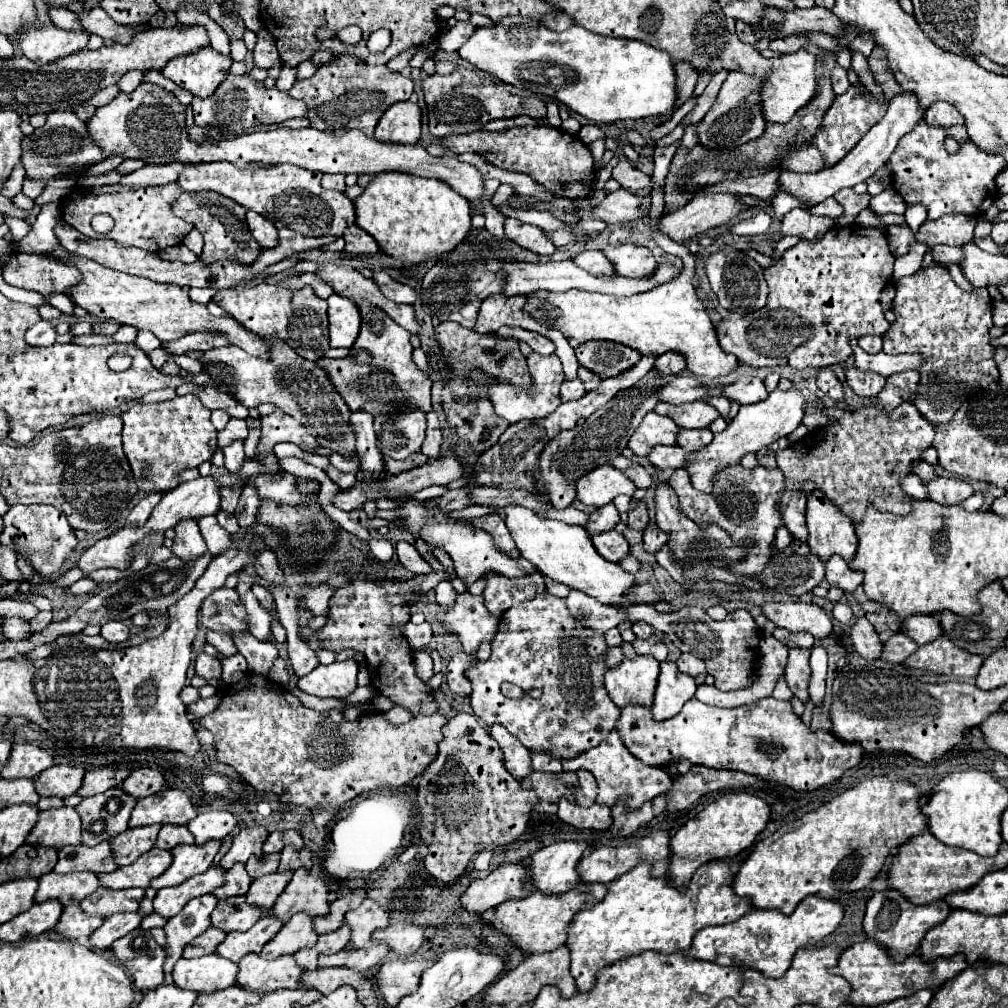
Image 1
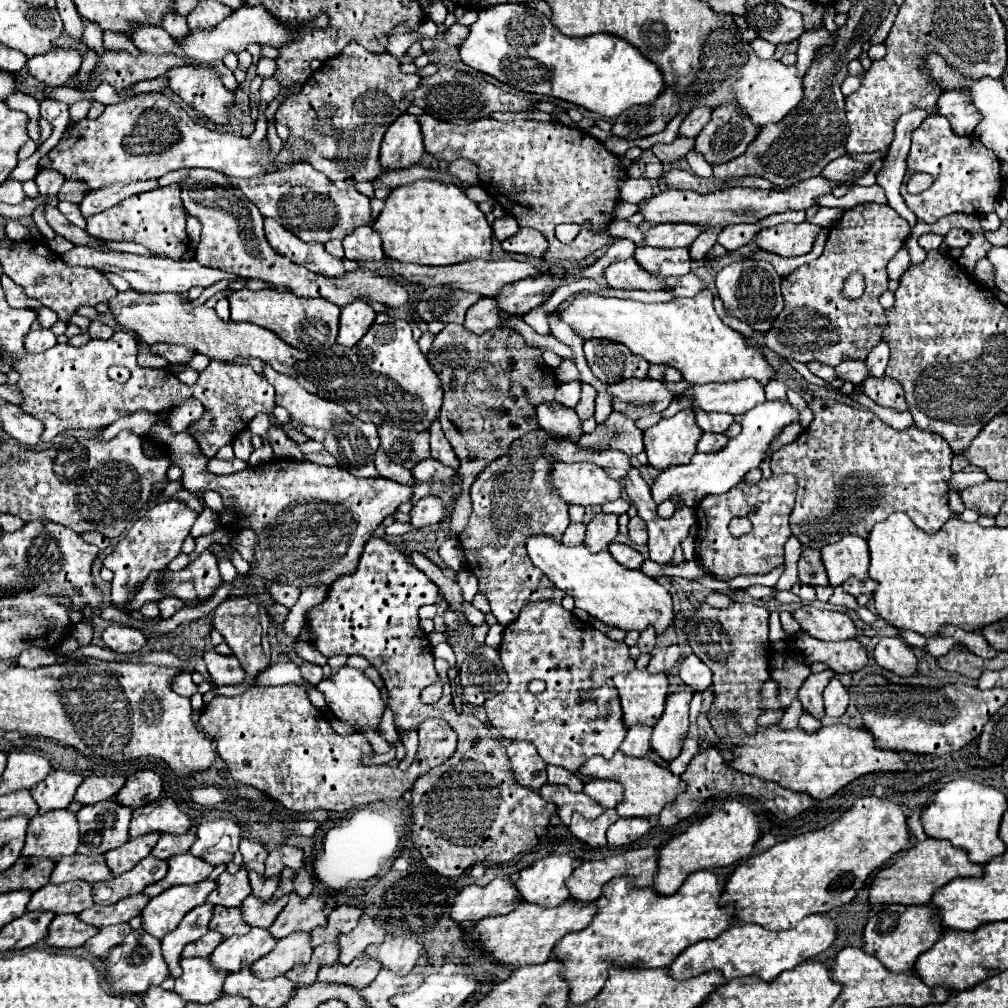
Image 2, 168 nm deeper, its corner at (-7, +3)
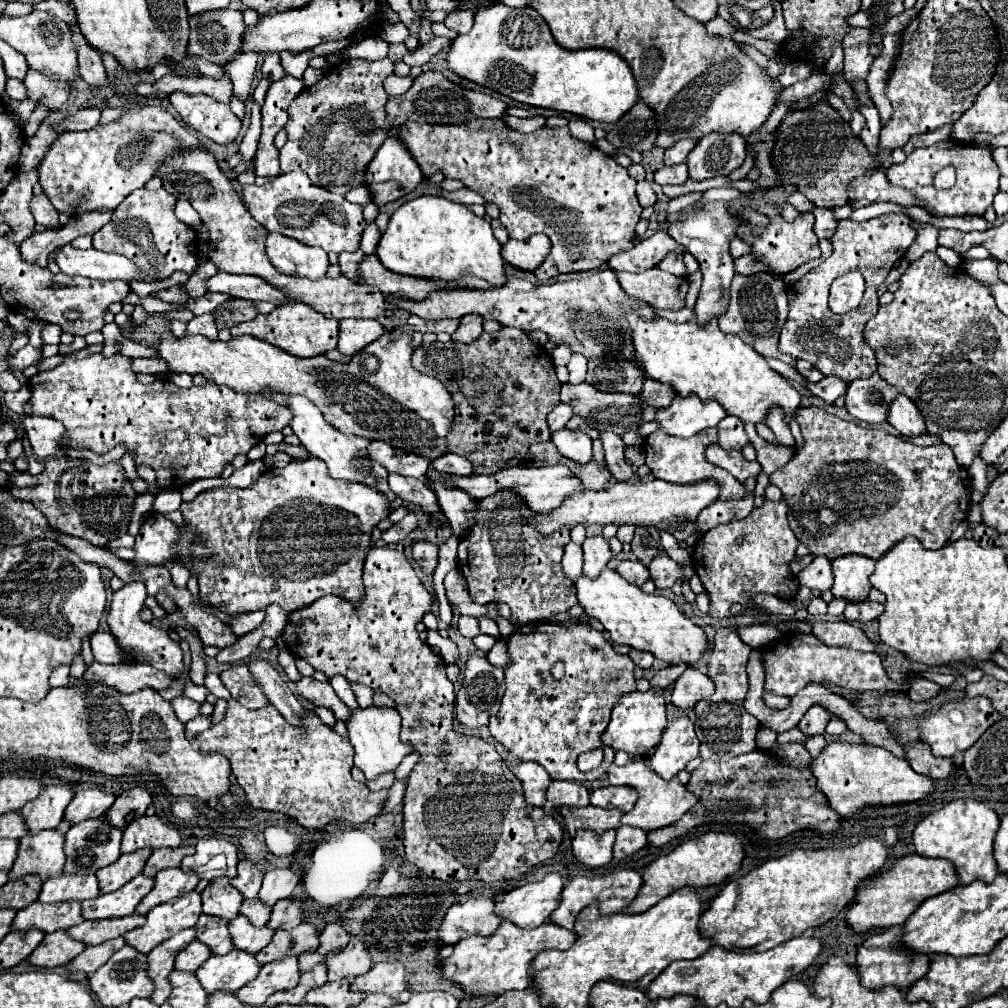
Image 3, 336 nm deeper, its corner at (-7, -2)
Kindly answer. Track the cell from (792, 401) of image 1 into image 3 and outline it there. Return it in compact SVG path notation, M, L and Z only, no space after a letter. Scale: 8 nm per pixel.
M704 479L700 483L690 483L690 485L678 485L678 483L668 483L668 481L648 481L648 483L616 483L610 489L602 491L578 491L570 495L556 511L552 513L540 513L536 515L530 523L544 535L550 535L552 531L560 527L574 527L578 523L592 525L608 525L608 523L632 523L632 525L652 525L656 529L668 527L676 541L684 541L688 535L696 533L692 529L698 513L716 503L720 499L720 485L714 479Z

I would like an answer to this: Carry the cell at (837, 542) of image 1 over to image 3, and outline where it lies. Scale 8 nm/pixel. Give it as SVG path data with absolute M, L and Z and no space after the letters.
M842 555L840 559L832 559L832 571L834 571L834 585L832 585L832 595L842 597L846 601L864 601L872 589L868 577L874 571L874 561L864 557L864 555Z

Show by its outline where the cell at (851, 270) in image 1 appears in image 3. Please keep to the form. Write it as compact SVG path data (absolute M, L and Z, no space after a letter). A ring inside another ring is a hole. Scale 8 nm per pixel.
M886 213L882 217L856 223L850 219L838 221L832 237L832 255L816 269L808 271L800 281L788 287L788 319L780 333L780 351L796 359L806 359L822 375L836 375L848 383L858 377L870 377L878 363L874 351L862 337L862 329L878 311L878 287L884 285L886 275L894 263L904 257L906 249L914 243L916 229L904 213ZM858 271L866 279L866 293L858 309L848 315L834 315L828 307L828 289L834 279L844 273Z

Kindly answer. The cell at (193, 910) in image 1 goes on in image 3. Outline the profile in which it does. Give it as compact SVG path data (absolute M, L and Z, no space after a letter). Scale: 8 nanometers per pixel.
M188 927L188 929L180 931L180 933L176 933L172 939L166 939L164 943L160 943L158 947L154 947L148 953L148 975L156 983L156 991L152 993L150 999L156 1005L162 1005L168 999L170 989L172 989L172 983L170 983L168 975L174 969L176 955L196 939L196 931L194 929L196 927Z

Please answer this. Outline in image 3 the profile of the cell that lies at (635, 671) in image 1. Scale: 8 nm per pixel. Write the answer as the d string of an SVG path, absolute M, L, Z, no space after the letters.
M650 687L648 691L632 691L620 695L616 707L612 709L612 719L608 729L602 733L602 741L612 749L622 749L630 755L648 755L660 743L662 729L666 727L666 697L660 687Z

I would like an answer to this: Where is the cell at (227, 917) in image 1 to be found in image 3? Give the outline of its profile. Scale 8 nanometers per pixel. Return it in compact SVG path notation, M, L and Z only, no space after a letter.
M200 915L198 923L196 923L196 939L206 943L212 953L228 953L234 949L232 937L228 935L228 921L224 919L216 919L210 915Z

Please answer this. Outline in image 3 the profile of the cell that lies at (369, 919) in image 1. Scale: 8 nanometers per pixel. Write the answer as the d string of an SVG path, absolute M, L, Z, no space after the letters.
M352 939L338 953L326 955L328 981L338 981L342 977L356 977L372 967L372 957L368 947L360 939Z

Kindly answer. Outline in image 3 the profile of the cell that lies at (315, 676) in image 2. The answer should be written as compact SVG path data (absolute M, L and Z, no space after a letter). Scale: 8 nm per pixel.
M302 677L298 683L296 683L296 691L298 695L302 695L306 701L314 703L314 705L320 705L320 707L328 707L334 711L334 717L338 721L344 721L348 719L348 713L350 709L340 701L340 697L334 693L334 689L330 687L330 683L320 683L316 681L314 677Z

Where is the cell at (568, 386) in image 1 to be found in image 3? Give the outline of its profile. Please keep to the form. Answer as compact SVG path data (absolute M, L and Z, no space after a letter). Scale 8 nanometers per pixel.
M558 403L550 413L548 413L548 427L550 431L558 431L562 429L568 419L572 417L572 407L568 407L568 403Z

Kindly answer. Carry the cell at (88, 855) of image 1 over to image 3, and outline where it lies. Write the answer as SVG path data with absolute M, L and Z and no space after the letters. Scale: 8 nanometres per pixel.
M58 875L46 879L38 901L42 903L60 903L70 899L94 899L100 895L100 885L96 875Z

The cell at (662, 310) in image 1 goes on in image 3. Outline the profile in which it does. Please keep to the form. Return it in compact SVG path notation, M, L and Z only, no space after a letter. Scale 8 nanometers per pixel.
M634 313L622 315L622 317L624 317L624 321L628 323L628 327L632 331L634 357L642 363L648 377L674 385L674 389L680 395L696 393L704 401L714 399L728 411L728 415L736 415L742 421L750 421L750 423L764 421L764 417L766 417L766 413L768 413L768 409L772 405L780 405L784 409L786 421L790 421L790 415L800 407L800 393L786 381L786 377L776 373L774 369L770 369L766 365L764 357L758 355L752 347L748 347L748 343L744 343L738 335L722 333L718 329L716 319L710 319L708 323L700 325L696 321L696 315L692 315L692 319L686 321L686 323L672 323L672 321L660 319L660 317L644 319L644 317L634 315Z

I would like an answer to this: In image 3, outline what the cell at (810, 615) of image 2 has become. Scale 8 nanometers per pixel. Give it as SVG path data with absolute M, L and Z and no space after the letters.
M814 621L810 625L812 635L818 637L824 645L850 647L856 651L874 651L874 645L872 641L868 641L864 631L848 621Z

